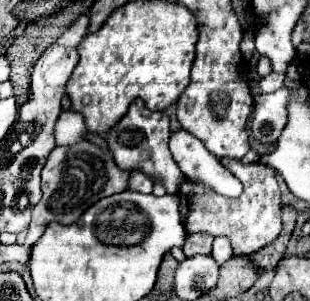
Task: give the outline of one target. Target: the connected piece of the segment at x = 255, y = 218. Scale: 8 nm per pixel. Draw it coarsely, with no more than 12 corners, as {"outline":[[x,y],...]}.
{"outline":[[221,158],[241,196],[183,180],[189,234],[251,256],[281,234],[281,190],[261,162]]}

